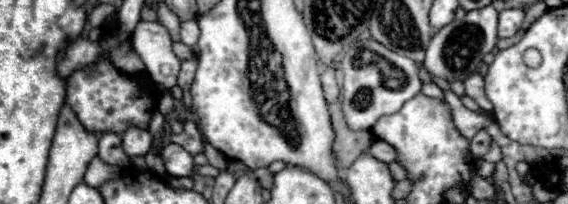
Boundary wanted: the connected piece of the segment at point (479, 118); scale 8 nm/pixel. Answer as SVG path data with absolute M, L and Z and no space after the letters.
M444 90L444 100L452 106L454 124L466 138L472 138L476 132L480 132L490 124L490 118L486 114L468 110L452 90Z

